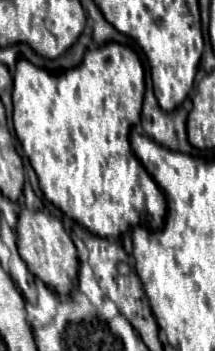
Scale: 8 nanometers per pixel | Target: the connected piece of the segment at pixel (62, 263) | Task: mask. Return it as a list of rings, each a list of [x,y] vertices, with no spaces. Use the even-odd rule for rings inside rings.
[[[21,206],[19,220],[17,220],[17,248],[21,258],[27,262],[29,270],[43,280],[49,288],[55,288],[61,294],[69,294],[73,288],[73,280],[77,276],[77,250],[69,234],[65,232],[63,224],[53,218],[51,214],[45,214],[43,210],[29,210],[27,206]]]

